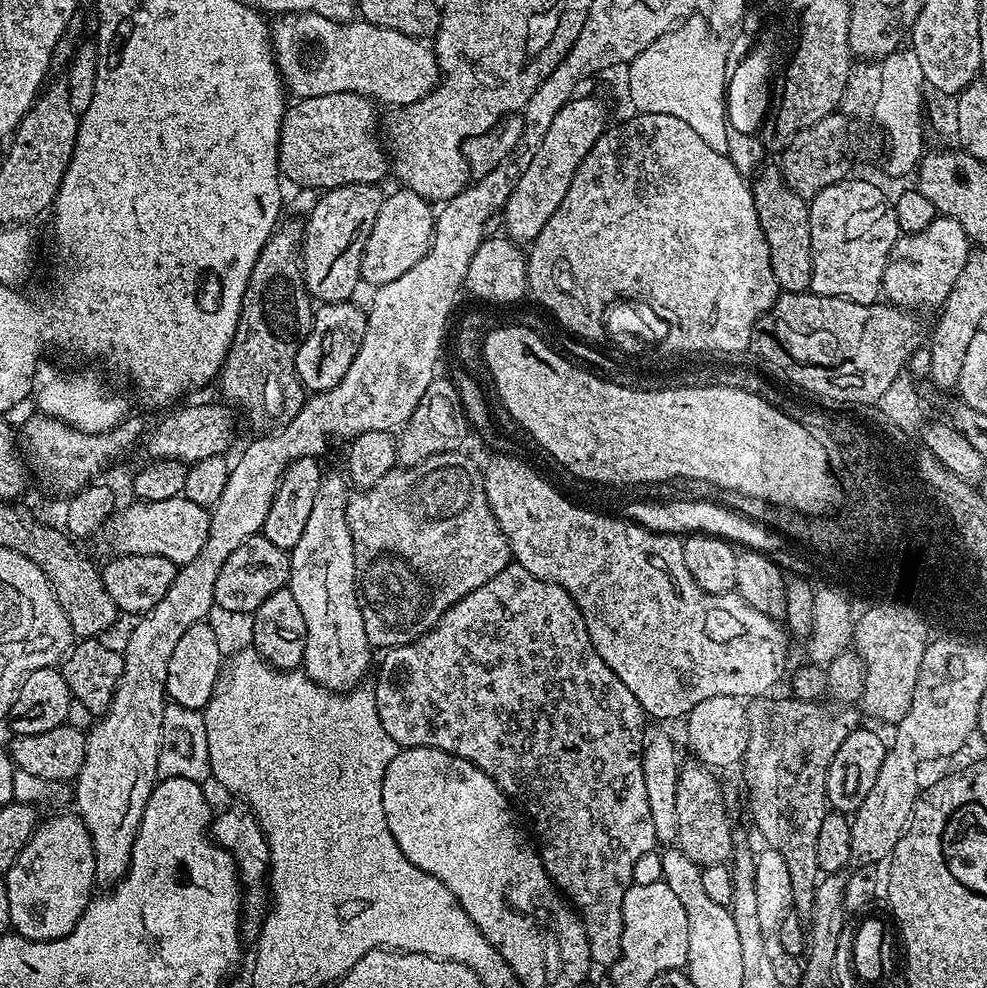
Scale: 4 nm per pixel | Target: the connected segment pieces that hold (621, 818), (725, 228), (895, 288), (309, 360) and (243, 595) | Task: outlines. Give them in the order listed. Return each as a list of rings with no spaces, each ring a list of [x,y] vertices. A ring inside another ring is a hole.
[[[509,562],[501,572],[494,574],[494,578],[490,578],[490,582],[478,586],[478,590],[466,594],[466,598],[462,598],[453,608],[446,610],[446,614],[442,614],[440,621],[428,632],[423,632],[417,640],[411,640],[409,644],[399,644],[397,648],[387,649],[383,656],[385,670],[397,672],[400,680],[392,680],[391,674],[384,672],[380,681],[374,684],[378,718],[382,718],[382,730],[386,730],[386,734],[394,738],[394,742],[401,749],[437,748],[458,758],[466,758],[466,762],[478,766],[478,770],[485,772],[509,798],[518,804],[520,800],[521,806],[532,815],[532,824],[537,828],[534,840],[538,845],[540,861],[546,874],[560,889],[584,924],[592,964],[604,968],[600,970],[611,969],[612,964],[618,962],[622,954],[622,898],[628,887],[634,883],[635,876],[632,875],[636,872],[636,863],[658,844],[643,781],[642,754],[646,717],[638,698],[634,698],[634,694],[626,690],[622,678],[618,678],[618,674],[614,674],[614,670],[610,670],[610,666],[602,662],[598,650],[594,650],[590,634],[586,630],[586,622],[578,606],[572,601],[571,594],[562,590],[562,586],[551,584],[542,578],[534,578],[534,574],[530,574],[530,570],[526,570],[520,564]]]
[[[637,111],[632,114],[629,120],[624,120],[621,124],[613,123],[605,128],[604,132],[598,138],[598,142],[594,142],[594,146],[590,150],[590,154],[586,154],[586,158],[582,158],[582,162],[578,166],[578,170],[574,174],[574,178],[570,182],[570,190],[566,190],[566,198],[562,198],[562,203],[558,205],[558,210],[554,210],[554,214],[550,214],[550,222],[546,222],[546,226],[542,226],[542,230],[538,234],[538,238],[532,241],[530,251],[527,253],[528,262],[528,292],[538,303],[544,308],[552,311],[552,316],[561,324],[560,328],[567,330],[573,337],[583,338],[585,341],[591,342],[596,346],[605,346],[604,344],[625,344],[632,352],[640,352],[644,348],[644,344],[653,344],[660,352],[745,352],[749,351],[748,343],[752,337],[754,326],[758,322],[758,318],[762,318],[774,306],[776,297],[780,295],[782,289],[778,286],[778,282],[774,278],[774,270],[770,266],[770,246],[766,246],[766,234],[762,234],[762,222],[758,222],[758,210],[754,210],[754,198],[749,181],[744,175],[735,169],[730,158],[723,152],[714,150],[711,146],[706,146],[702,142],[702,137],[688,126],[686,122],[682,122],[680,118],[676,118],[671,114],[660,113],[644,113]]]
[[[937,215],[924,232],[901,235],[890,250],[884,271],[882,292],[887,303],[909,310],[939,309],[950,290],[954,290],[954,282],[962,274],[962,266],[966,266],[969,251],[966,230],[950,216]]]
[[[356,302],[320,304],[313,311],[308,337],[300,343],[296,355],[296,376],[309,393],[325,392],[342,382],[346,370],[350,370],[350,362],[354,362],[362,346],[367,321],[365,309],[359,308]]]
[[[257,534],[242,542],[230,558],[218,570],[218,580],[214,582],[215,607],[222,610],[238,610],[255,613],[256,609],[270,598],[278,589],[285,587],[291,574],[289,553],[283,548],[274,546],[263,534]]]

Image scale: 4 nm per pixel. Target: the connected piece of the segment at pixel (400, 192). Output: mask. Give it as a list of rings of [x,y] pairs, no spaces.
[[[400,186],[397,189],[393,196],[385,195],[364,247],[360,259],[360,279],[365,285],[379,286],[394,282],[394,278],[406,274],[410,266],[415,266],[428,253],[428,245],[432,242],[433,205],[406,187]]]

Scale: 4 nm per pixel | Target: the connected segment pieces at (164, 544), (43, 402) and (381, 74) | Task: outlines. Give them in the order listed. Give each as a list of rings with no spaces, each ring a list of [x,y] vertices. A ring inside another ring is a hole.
[[[181,494],[174,498],[166,498],[166,502],[136,500],[115,517],[115,524],[112,540],[116,543],[117,553],[125,556],[150,554],[166,558],[171,564],[183,566],[194,562],[194,558],[202,554],[202,546],[206,546],[211,519],[209,509],[190,502]]]
[[[48,362],[41,363],[34,381],[34,401],[45,416],[51,416],[79,431],[98,434],[118,428],[129,415],[128,404],[120,396],[115,396],[100,381],[96,372],[59,372]]]
[[[293,12],[281,15],[277,20],[280,21],[273,23],[270,28],[270,43],[276,58],[276,67],[280,69],[280,78],[285,89],[291,95],[293,92],[293,97],[305,100],[318,94],[349,92],[368,96],[381,105],[403,106],[426,98],[440,83],[442,73],[436,61],[436,53],[423,39],[370,24],[363,18],[341,22],[322,18],[313,12]]]

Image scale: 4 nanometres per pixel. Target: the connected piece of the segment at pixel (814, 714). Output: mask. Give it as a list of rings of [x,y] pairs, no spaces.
[[[756,698],[750,704],[748,745],[742,761],[744,784],[748,787],[752,820],[756,823],[761,838],[764,839],[763,843],[767,847],[778,850],[778,854],[782,854],[782,859],[790,869],[792,908],[797,916],[808,918],[812,914],[816,885],[818,877],[821,875],[818,866],[818,830],[822,830],[822,822],[830,814],[824,794],[824,775],[828,772],[834,754],[838,754],[838,746],[842,746],[842,742],[846,742],[846,738],[855,728],[861,727],[861,713],[859,711],[856,713],[852,709],[855,707],[852,706],[828,709],[824,702],[814,700],[768,699],[772,698]]]

